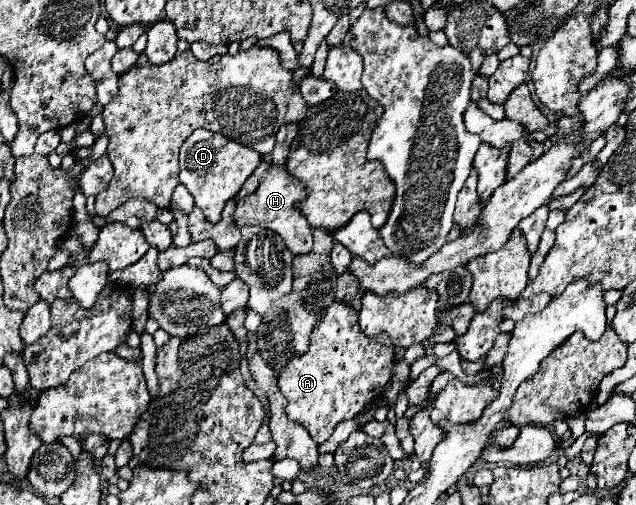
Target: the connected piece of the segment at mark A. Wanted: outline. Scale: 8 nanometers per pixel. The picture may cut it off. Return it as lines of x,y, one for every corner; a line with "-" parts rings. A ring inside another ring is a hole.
333,302
327,308
327,312
323,314
323,318
317,322
317,326
313,328
309,350
303,356
293,358
285,366
285,370
279,374
279,390
289,400
289,404
285,408
287,416
291,420
299,422
301,426
305,426
317,444
325,442
341,420
351,420
371,400
381,398
385,384
391,380
393,362
395,362
393,360
393,344
389,342
389,338
365,336
357,324
357,312
343,302

